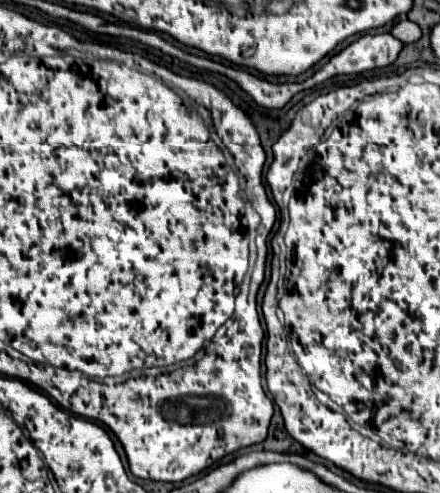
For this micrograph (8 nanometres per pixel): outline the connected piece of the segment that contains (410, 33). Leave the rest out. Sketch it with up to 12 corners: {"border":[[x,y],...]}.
{"border":[[409,19],[399,21],[393,31],[403,43],[421,39],[421,27]]}

